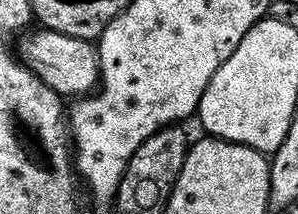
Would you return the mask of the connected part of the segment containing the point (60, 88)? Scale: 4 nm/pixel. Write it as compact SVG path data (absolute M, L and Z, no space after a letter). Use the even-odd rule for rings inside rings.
M31 29L17 39L19 42L18 46L16 42L16 54L21 62L59 96L85 96L91 93L100 81L95 43L76 36L64 36L64 32L37 29Z

